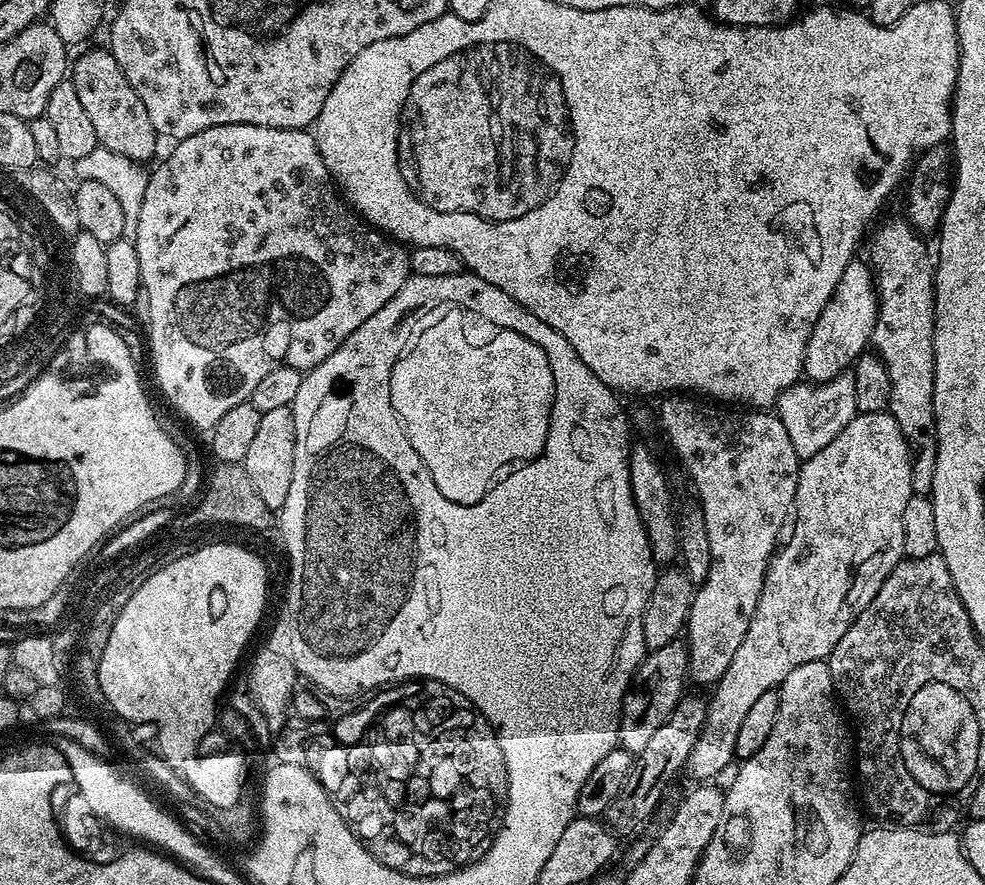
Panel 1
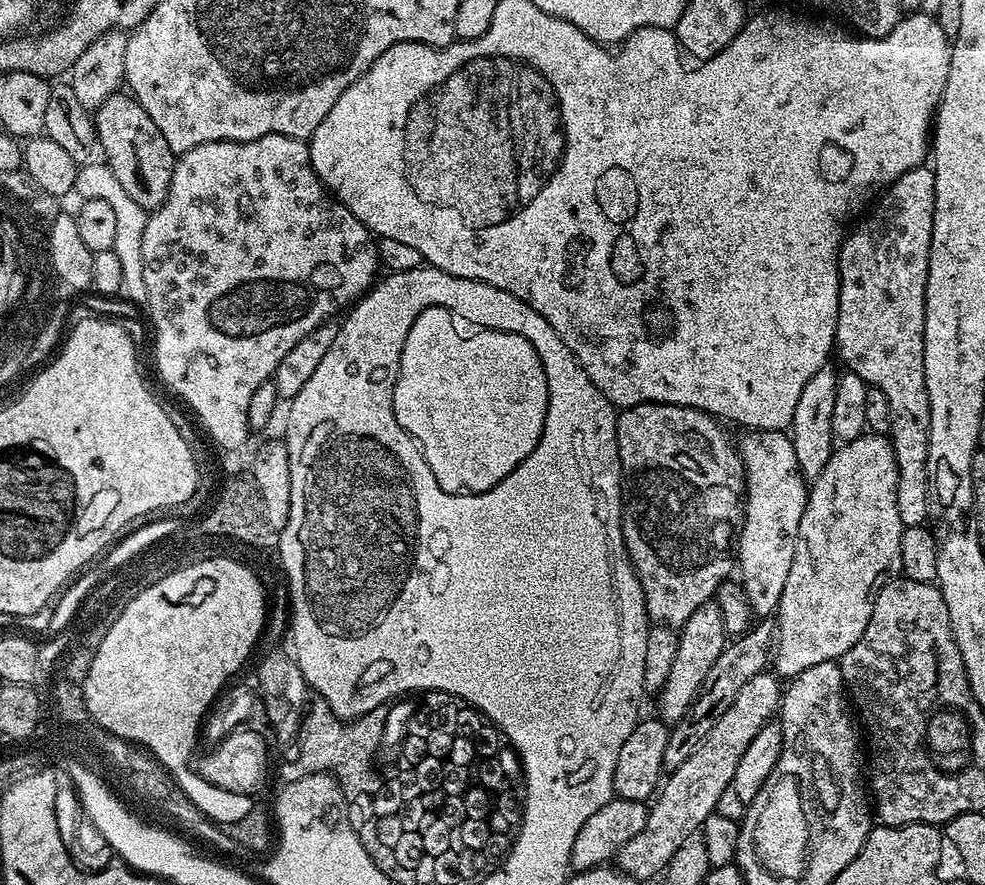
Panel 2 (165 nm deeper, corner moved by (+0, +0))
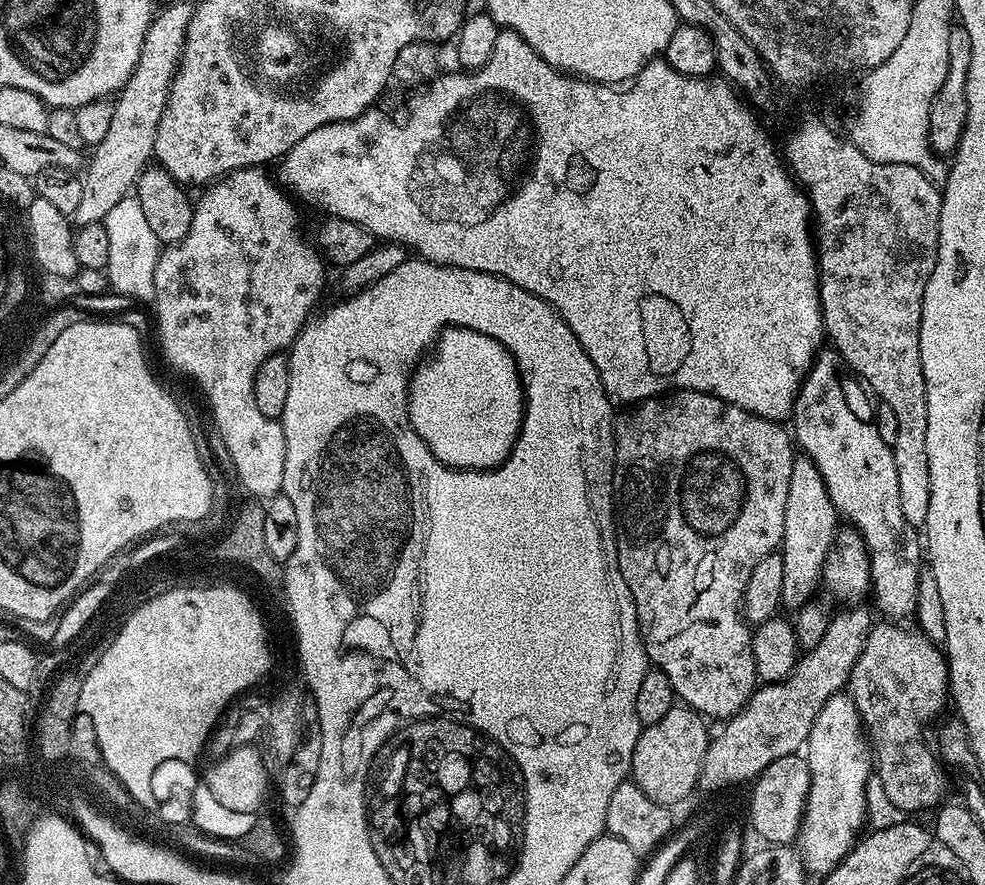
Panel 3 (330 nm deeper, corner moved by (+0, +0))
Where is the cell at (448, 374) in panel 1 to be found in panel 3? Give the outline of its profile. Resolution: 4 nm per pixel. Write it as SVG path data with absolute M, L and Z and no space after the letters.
M445 328L440 333L430 355L416 365L411 380L408 381L408 420L414 426L414 430L422 442L447 468L458 468L465 472L483 472L490 468L497 468L506 457L512 453L512 447L520 433L520 422L524 418L524 383L520 380L520 371L514 362L514 358L494 338L482 334L478 330L469 328Z

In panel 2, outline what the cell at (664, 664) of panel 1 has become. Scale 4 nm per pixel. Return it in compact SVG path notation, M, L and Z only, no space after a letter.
M715 599L708 600L679 629L678 654L674 654L674 666L670 666L670 674L655 697L659 719L675 722L682 719L692 708L701 686L706 682L706 674L710 674L710 666L718 662L718 654L722 654L726 643L726 633L722 622L722 610Z

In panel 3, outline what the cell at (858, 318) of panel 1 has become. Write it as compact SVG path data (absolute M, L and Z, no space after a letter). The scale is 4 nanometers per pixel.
M797 455L792 462L790 490L786 494L786 522L780 552L783 567L781 601L784 608L799 610L816 596L816 587L819 589L822 584L824 563L836 542L836 520L838 513L834 502L830 502L822 474L818 474L818 466L814 466L807 456Z

